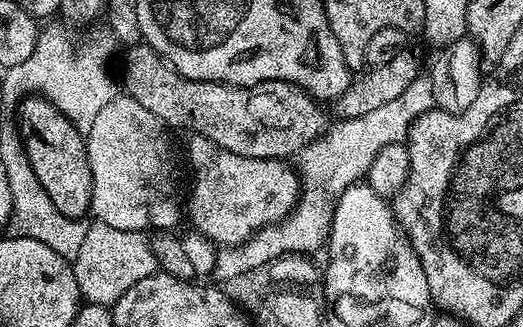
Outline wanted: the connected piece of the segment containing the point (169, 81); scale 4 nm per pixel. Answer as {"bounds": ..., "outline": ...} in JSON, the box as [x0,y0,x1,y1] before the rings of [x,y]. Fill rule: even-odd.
{"bounds":[123,41,330,160],"outline":[[[141,41],[129,46],[124,55],[123,94],[134,97],[138,105],[150,109],[154,117],[158,117],[169,128],[181,127],[192,135],[201,135],[222,149],[230,149],[230,153],[238,153],[242,157],[255,159],[287,160],[287,155],[299,156],[300,150],[310,145],[319,135],[323,135],[329,126],[330,119],[324,116],[319,102],[313,99],[307,91],[295,87],[293,83],[271,79],[263,84],[262,89],[250,87],[231,87],[228,83],[203,83],[197,79],[187,79],[180,75],[159,55],[153,47]]]}

